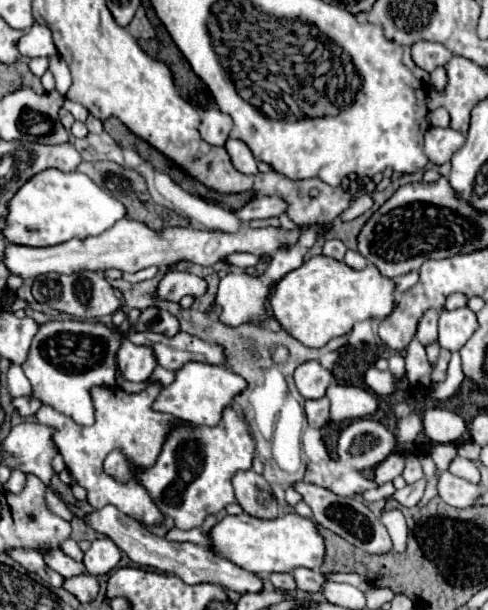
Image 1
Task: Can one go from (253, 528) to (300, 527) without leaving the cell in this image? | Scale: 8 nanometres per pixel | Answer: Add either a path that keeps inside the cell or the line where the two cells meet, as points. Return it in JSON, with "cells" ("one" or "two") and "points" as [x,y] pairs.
{"cells":"one","points":[[277,529]]}

